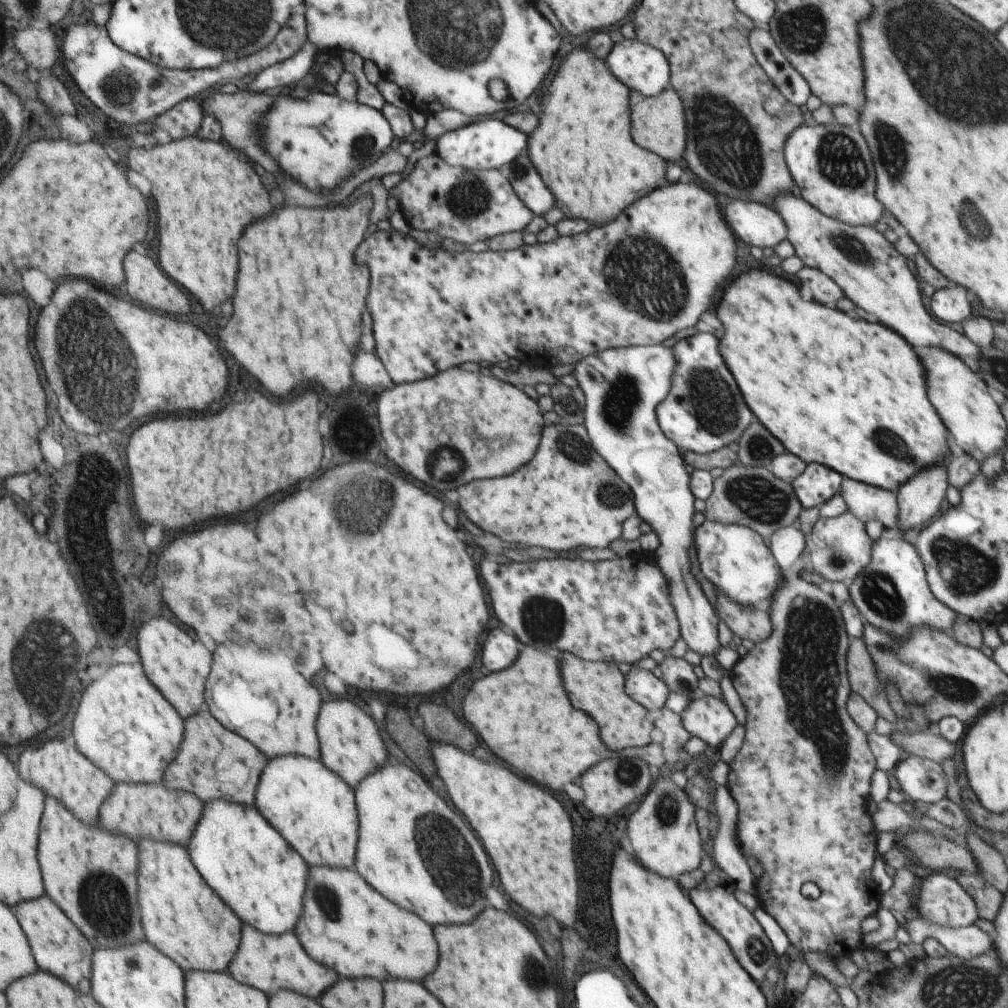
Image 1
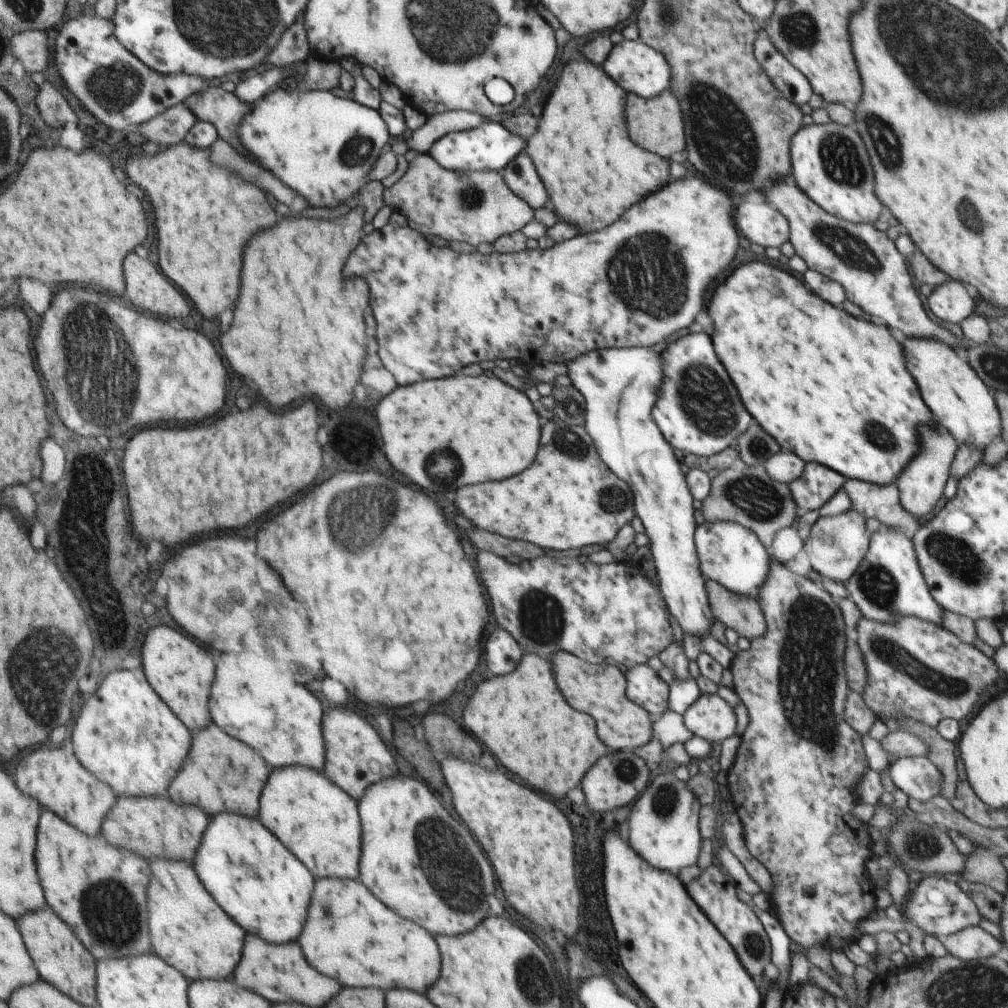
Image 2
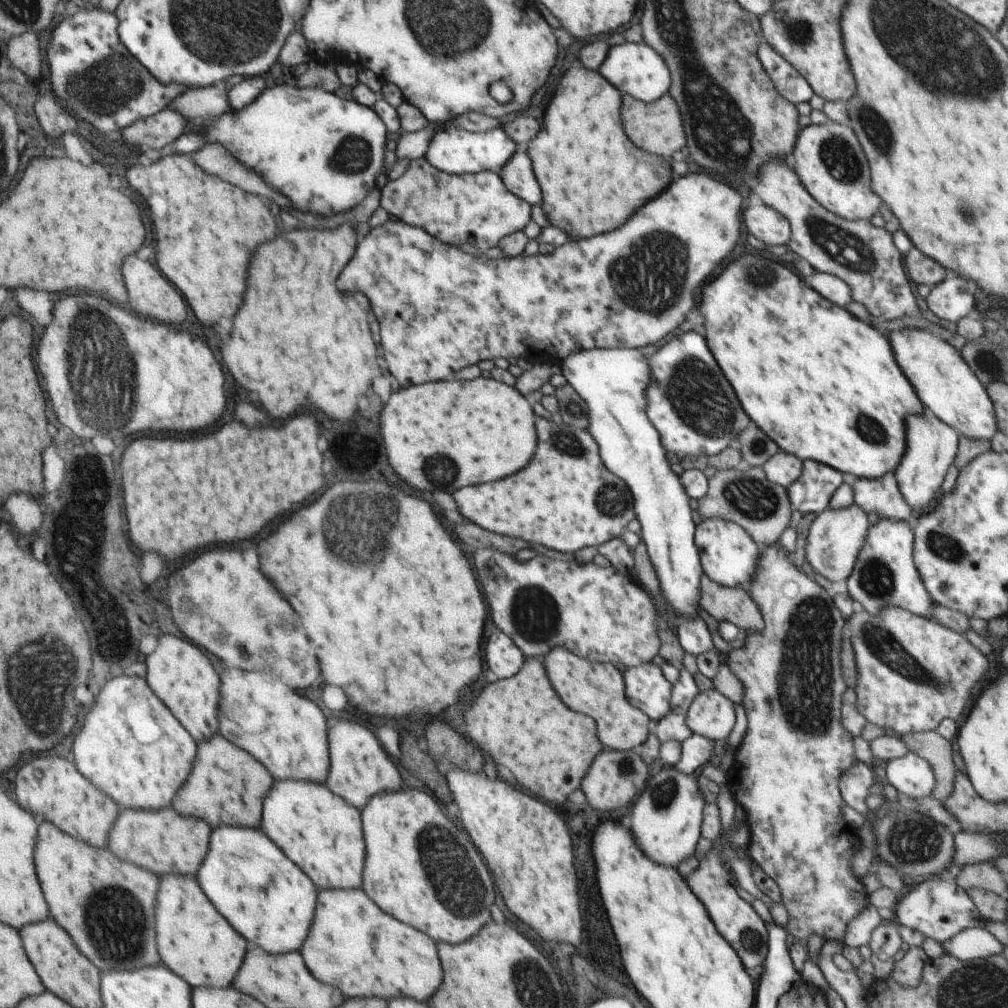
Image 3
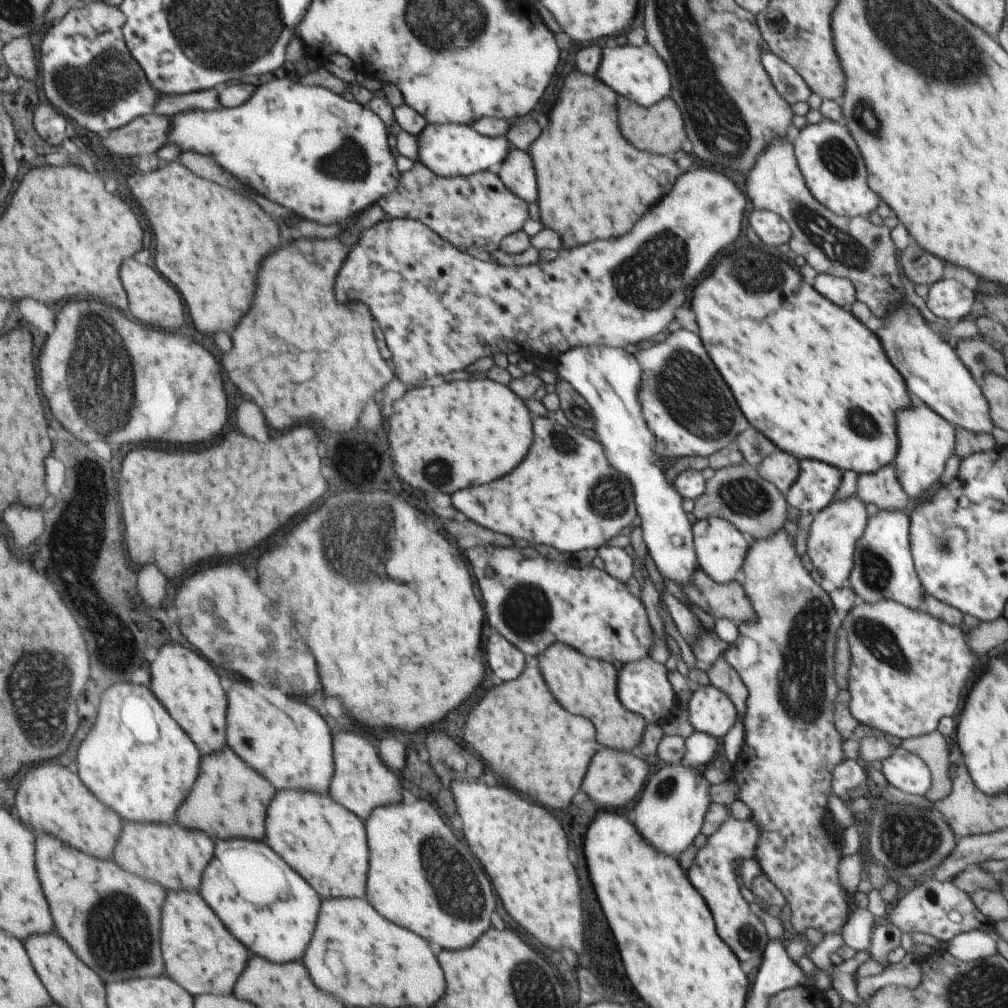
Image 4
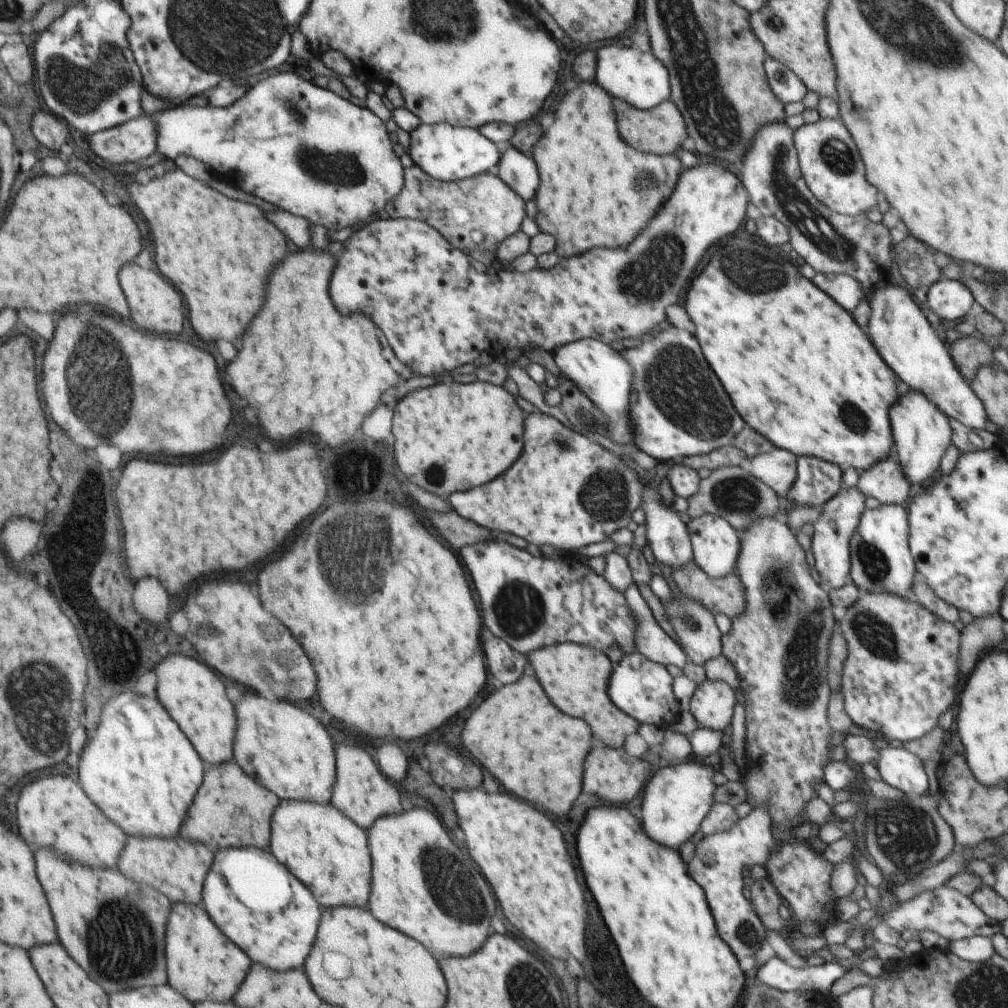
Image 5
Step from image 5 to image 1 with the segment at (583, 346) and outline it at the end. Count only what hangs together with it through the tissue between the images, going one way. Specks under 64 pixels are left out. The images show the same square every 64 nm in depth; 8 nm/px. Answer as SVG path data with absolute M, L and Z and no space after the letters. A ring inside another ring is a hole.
M631 346L631 347L618 347L617 349L606 349L601 353L596 353L590 355L588 357L584 357L580 362L577 362L574 365L573 375L574 378L578 381L578 387L582 389L582 392L585 396L585 403L583 408L583 417L584 417L584 426L586 430L588 430L588 436L590 436L590 440L592 440L592 444L594 444L594 448L596 448L596 452L606 460L606 462L610 465L610 468L616 472L616 474L628 484L631 488L631 494L635 502L635 512L638 517L640 517L648 526L650 526L651 530L656 532L656 536L658 536L659 546L653 552L654 558L657 560L657 565L659 569L662 571L662 574L665 576L668 584L668 592L669 592L669 600L671 601L671 605L674 607L674 612L676 613L676 618L678 619L678 624L680 624L681 630L681 638L683 638L687 644L687 648L697 652L700 656L705 657L706 655L714 655L715 650L720 646L718 642L718 622L719 618L715 613L715 610L710 605L708 598L704 595L702 591L702 587L698 580L692 574L692 570L690 569L690 556L688 555L688 550L692 548L693 540L695 539L695 527L694 522L692 521L692 516L697 511L695 509L696 498L692 494L690 490L690 475L684 468L685 461L682 457L682 451L672 442L669 438L666 438L666 435L662 432L660 425L657 421L656 416L656 407L669 393L671 382L673 381L673 372L674 366L676 366L676 360L674 360L674 354L672 354L672 350L670 348L664 348L664 346Z

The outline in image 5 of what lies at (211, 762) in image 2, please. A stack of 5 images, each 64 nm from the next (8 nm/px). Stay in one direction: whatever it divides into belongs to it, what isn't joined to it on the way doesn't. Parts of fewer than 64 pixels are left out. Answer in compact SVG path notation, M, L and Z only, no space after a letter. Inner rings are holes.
M236 760L212 767L203 776L202 790L194 797L192 806L179 828L179 836L188 842L208 845L217 852L220 848L254 847L263 851L270 844L270 818L278 800L274 794L256 784L250 776L242 772Z

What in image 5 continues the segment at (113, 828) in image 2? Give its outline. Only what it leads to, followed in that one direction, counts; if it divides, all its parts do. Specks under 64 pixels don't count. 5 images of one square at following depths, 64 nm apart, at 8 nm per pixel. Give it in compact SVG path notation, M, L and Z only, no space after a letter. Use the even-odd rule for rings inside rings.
M127 837L117 868L129 879L141 885L154 887L166 895L172 904L200 905L203 902L203 884L215 859L208 845L176 839Z

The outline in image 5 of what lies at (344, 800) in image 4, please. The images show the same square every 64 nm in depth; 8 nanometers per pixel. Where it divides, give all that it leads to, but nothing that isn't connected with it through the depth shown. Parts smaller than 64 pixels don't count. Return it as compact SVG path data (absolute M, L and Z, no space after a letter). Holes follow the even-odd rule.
M340 746L336 750L336 778L332 792L332 806L342 814L350 816L358 826L368 830L382 814L398 814L402 810L400 804L400 792L394 787L394 783L387 779L372 756L364 752L360 746Z

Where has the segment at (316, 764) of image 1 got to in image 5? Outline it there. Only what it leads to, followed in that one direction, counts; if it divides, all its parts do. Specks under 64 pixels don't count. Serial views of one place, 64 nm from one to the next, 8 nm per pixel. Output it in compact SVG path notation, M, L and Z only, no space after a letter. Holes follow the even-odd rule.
M282 802L272 816L270 853L310 889L322 910L368 904L372 868L370 868L370 850L366 834L331 803L320 806L312 802Z

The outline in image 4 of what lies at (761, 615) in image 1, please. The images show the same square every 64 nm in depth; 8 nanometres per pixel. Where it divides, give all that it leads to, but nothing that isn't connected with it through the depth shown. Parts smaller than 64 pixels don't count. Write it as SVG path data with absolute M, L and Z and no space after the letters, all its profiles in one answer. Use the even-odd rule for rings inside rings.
M700 568L693 572L689 585L682 585L687 600L700 606L714 619L727 618L736 626L741 622L755 619L751 602L744 592L740 580L724 584L713 580Z

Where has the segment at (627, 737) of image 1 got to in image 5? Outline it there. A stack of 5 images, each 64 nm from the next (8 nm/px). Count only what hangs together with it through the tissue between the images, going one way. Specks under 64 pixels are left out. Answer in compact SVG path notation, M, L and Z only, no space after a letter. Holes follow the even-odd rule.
M566 642L558 646L545 646L528 654L528 660L536 672L538 682L542 682L542 688L546 690L546 696L558 710L562 710L568 716L582 718L592 728L592 734L600 744L622 749L624 739L634 732L640 732L642 726L629 714L618 710L610 700L607 688L613 669L610 659L598 649L591 649L586 645L578 645L575 642Z

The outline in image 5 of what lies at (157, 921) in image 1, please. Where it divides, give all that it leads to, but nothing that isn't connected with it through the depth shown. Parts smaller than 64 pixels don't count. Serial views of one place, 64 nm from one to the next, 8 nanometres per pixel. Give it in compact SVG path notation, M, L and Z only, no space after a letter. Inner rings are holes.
M186 903L172 904L169 916L168 931L165 938L166 962L170 962L167 984L178 990L187 999L194 998L194 1005L204 1001L218 1003L230 1002L236 994L238 986L246 978L250 968L250 958L240 950L240 947L212 922L204 906L187 905ZM204 946L210 946L212 952L204 954Z

